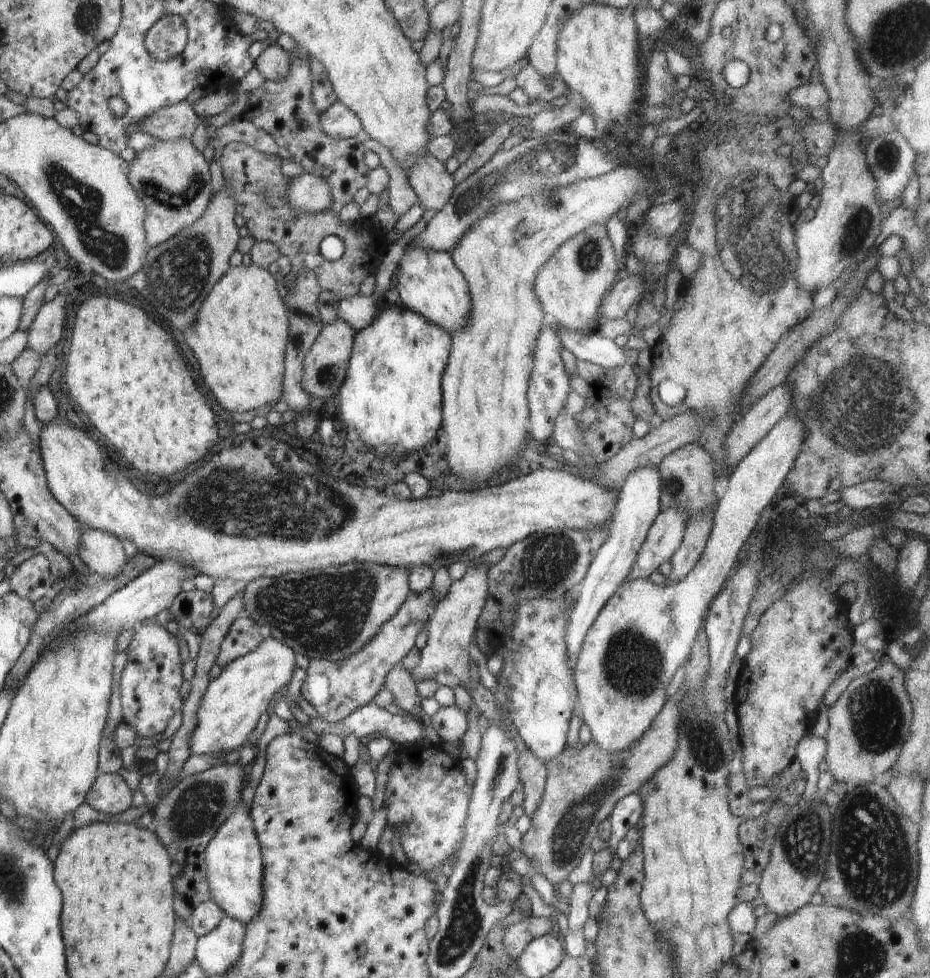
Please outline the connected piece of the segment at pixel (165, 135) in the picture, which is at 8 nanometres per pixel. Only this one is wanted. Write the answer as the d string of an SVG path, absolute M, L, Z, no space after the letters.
M187 101L158 109L149 118L142 119L140 130L156 139L173 141L190 139L197 125L197 116Z

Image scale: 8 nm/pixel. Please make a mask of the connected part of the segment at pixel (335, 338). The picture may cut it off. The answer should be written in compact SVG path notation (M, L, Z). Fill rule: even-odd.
M340 318L334 320L332 324L323 325L322 332L306 353L302 365L302 386L310 397L329 399L342 386L355 334L355 330Z

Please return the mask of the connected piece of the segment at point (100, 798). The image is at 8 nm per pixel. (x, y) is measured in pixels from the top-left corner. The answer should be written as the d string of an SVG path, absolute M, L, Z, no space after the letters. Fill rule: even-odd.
M118 773L99 774L85 802L101 813L120 815L132 804L132 790Z

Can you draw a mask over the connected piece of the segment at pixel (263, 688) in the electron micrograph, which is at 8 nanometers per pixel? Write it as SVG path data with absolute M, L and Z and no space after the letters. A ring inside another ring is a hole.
M269 634L265 635L262 644L251 653L238 657L229 662L221 671L221 674L212 679L204 691L204 696L197 708L197 723L189 738L188 748L191 755L214 755L218 752L232 752L240 748L256 724L260 720L260 715L265 710L271 711L275 700L280 695L281 688L288 684L292 672L296 668L295 654L289 646L279 640L272 639Z

